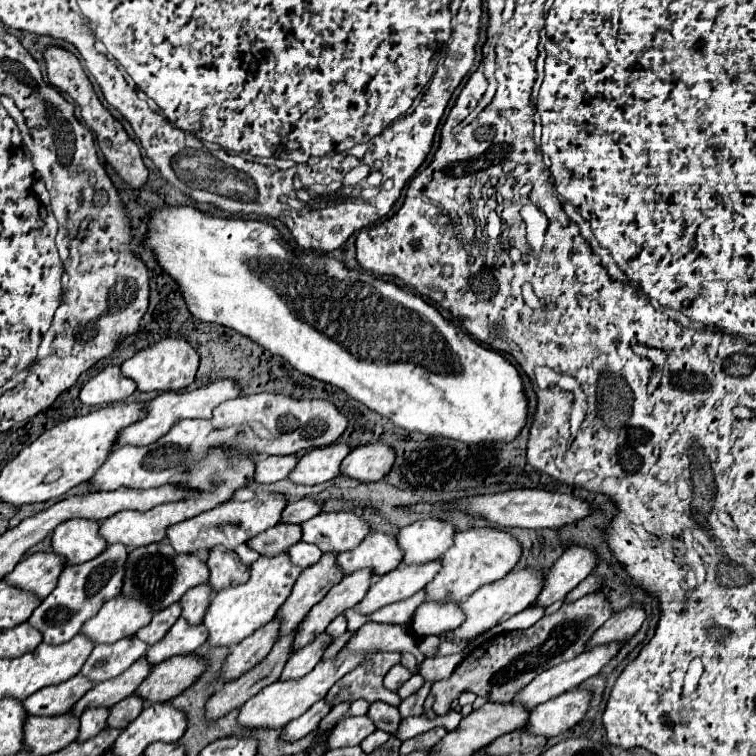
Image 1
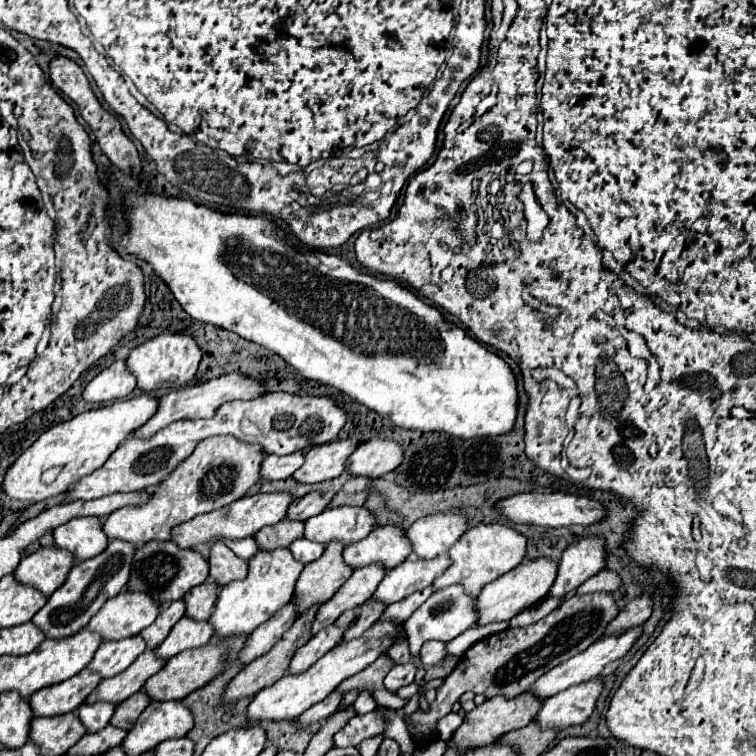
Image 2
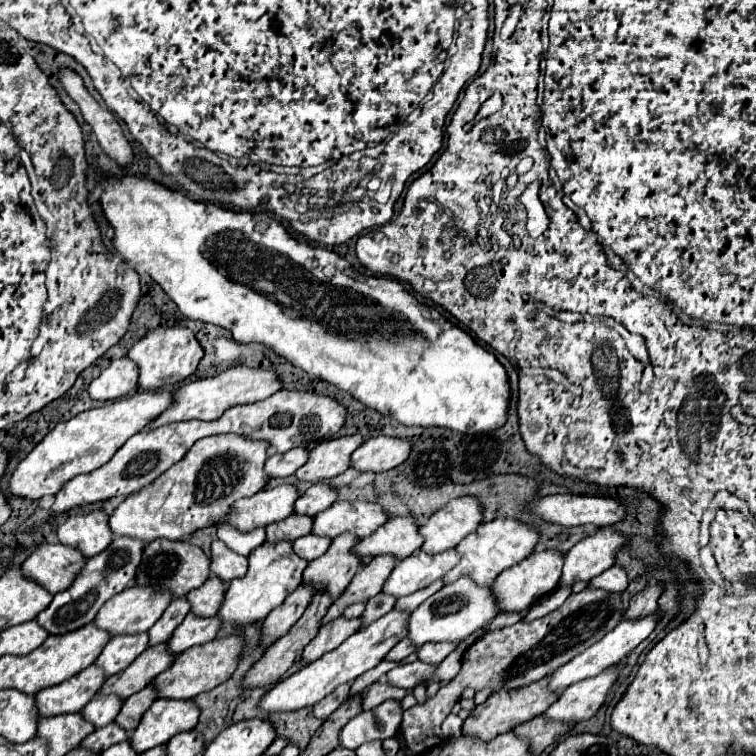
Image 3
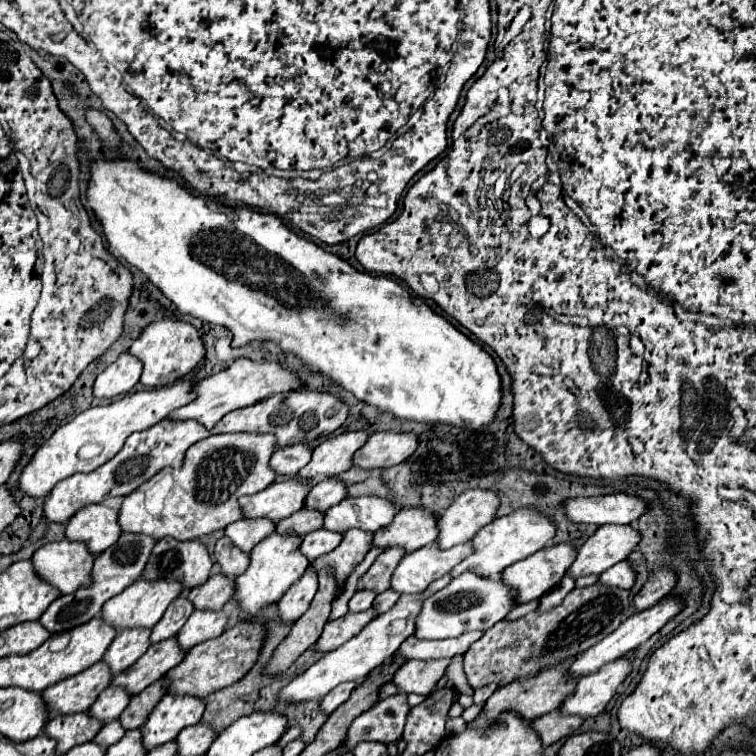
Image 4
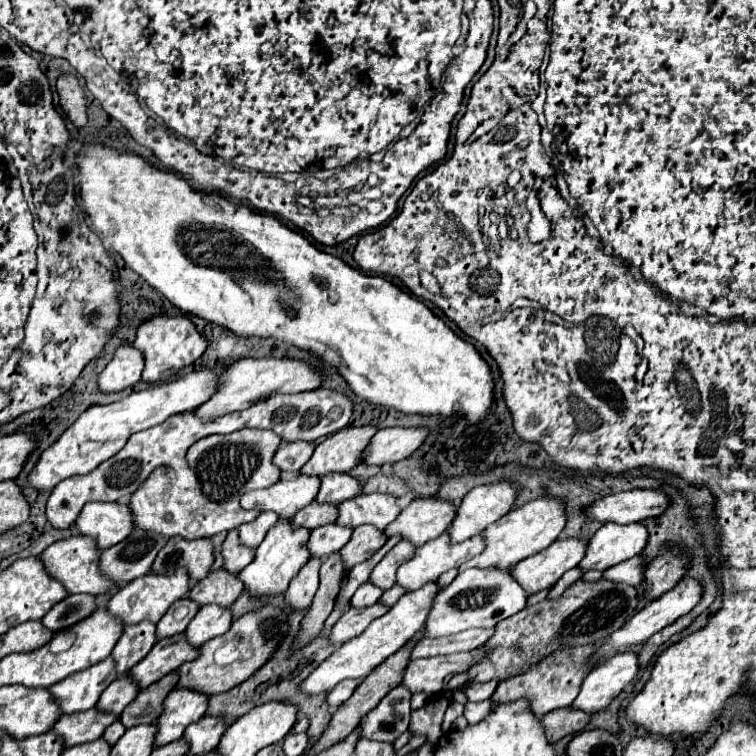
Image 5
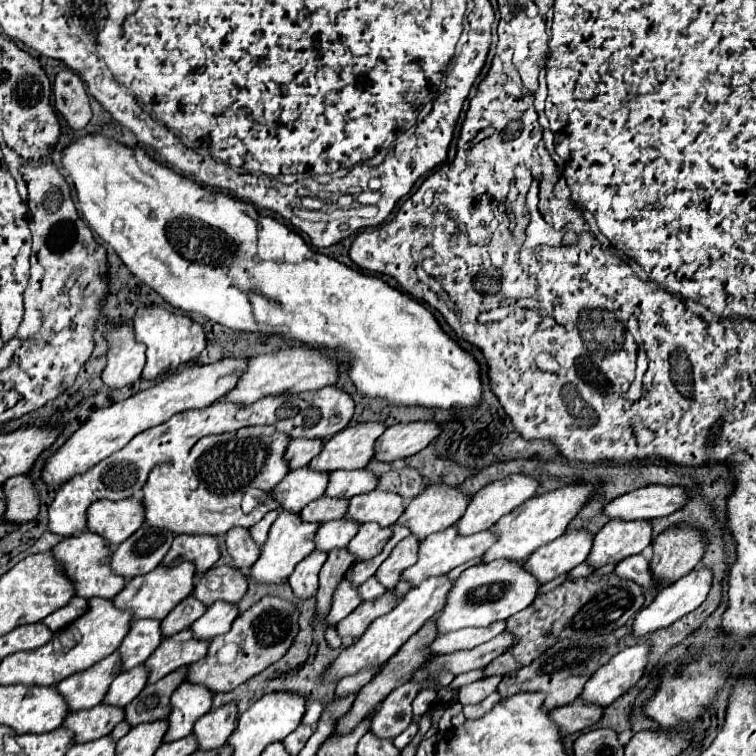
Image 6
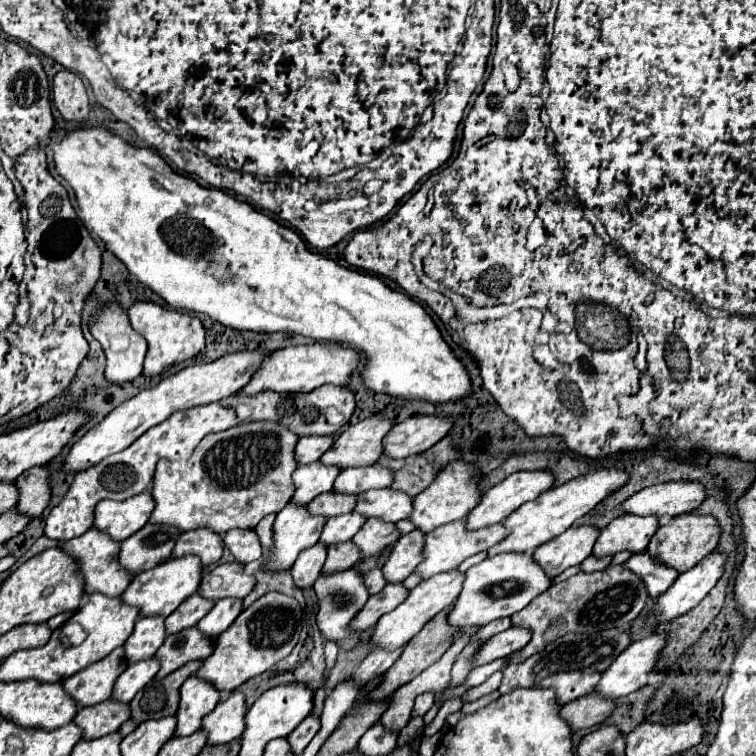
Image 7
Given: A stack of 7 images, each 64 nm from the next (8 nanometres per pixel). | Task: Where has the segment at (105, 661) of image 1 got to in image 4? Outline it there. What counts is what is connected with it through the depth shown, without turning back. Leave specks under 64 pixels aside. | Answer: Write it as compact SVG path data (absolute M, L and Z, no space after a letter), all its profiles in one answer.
M126 628L118 632L104 656L114 674L130 668L150 648L150 632L150 628Z

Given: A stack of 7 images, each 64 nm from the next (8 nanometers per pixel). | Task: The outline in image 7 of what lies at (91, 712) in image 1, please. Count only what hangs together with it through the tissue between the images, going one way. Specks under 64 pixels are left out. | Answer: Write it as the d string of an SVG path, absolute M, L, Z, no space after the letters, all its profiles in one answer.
M150 656L142 662L134 662L126 668L126 672L116 680L112 698L120 702L130 702L138 690L142 690L160 670L160 660L156 656Z

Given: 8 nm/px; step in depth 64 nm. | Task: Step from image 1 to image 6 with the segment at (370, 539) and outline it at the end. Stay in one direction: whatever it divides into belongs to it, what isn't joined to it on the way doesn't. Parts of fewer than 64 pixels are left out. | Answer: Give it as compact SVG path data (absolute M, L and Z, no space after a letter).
M432 484L408 504L398 524L410 528L412 534L418 534L418 538L424 540L426 536L456 524L468 502L470 496L460 492L456 486Z

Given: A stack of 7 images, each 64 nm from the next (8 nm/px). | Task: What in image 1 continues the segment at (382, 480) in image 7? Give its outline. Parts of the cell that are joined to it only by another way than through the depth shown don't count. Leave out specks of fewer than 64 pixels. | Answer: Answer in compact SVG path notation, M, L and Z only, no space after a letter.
M310 496L306 498L300 498L300 500L292 500L288 502L288 506L284 508L284 514L282 514L282 522L284 524L302 524L310 518L314 518L316 514L322 512L322 504L320 500L314 500Z

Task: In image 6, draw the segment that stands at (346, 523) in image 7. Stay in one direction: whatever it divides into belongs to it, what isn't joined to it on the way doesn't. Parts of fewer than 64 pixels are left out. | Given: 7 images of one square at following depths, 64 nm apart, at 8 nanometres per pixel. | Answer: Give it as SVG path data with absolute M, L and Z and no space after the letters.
M340 518L334 522L320 524L320 528L316 532L316 548L322 552L330 552L334 548L348 546L348 542L356 536L358 526L360 524L350 522L348 518Z

